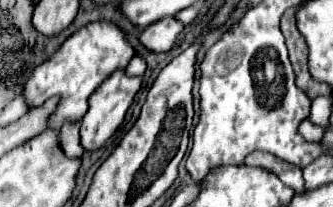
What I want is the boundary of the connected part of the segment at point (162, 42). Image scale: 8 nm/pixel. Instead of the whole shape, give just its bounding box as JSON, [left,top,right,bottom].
[141,17,183,53]

